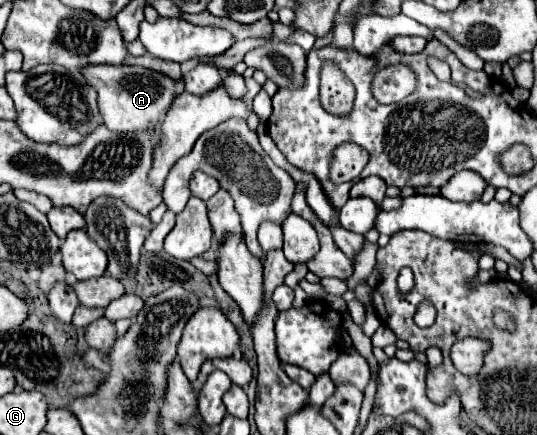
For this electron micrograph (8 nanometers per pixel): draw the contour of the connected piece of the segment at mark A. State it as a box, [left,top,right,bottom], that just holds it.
[80,66,176,132]

